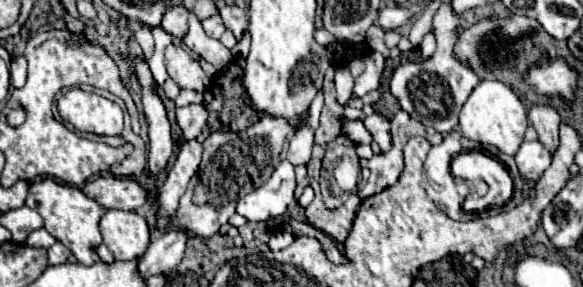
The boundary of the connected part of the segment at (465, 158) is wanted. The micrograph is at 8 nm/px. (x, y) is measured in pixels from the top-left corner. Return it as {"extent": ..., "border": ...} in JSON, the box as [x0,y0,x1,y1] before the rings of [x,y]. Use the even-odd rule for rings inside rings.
{"extent":[452,151,514,213],"border":[[[466,151],[456,155],[452,161],[452,175],[468,183],[484,181],[488,185],[486,195],[478,195],[474,189],[468,193],[466,201],[462,203],[464,211],[476,213],[488,207],[502,207],[512,197],[514,183],[510,173],[498,159],[482,151]]]}

